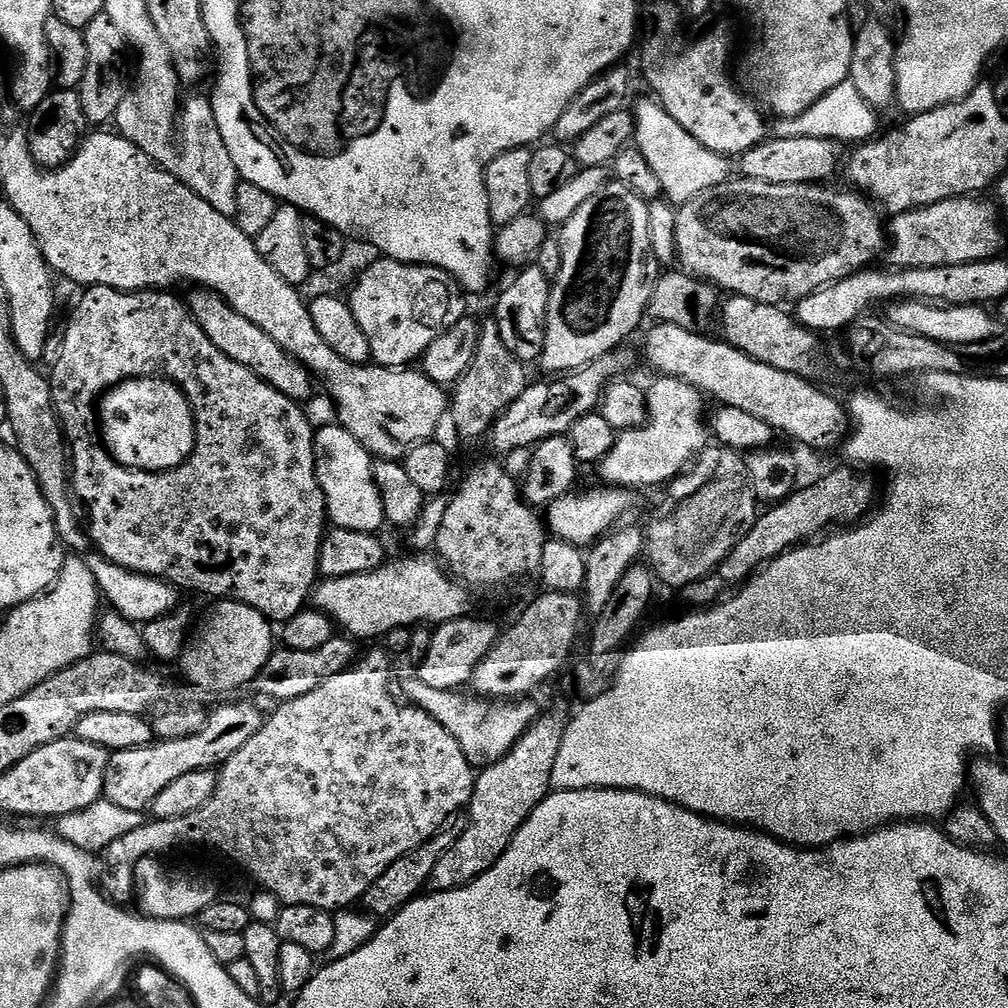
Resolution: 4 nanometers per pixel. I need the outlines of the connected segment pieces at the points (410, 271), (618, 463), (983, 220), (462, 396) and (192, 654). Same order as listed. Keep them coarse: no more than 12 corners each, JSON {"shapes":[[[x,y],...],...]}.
{"shapes":[[[376,258],[350,303],[372,360],[404,370],[466,315],[441,268]],[[673,376],[617,435],[603,483],[667,485],[709,447],[706,397]],[[956,196],[890,220],[893,269],[995,260],[1001,213]],[[483,321],[474,362],[454,386],[450,420],[464,440],[526,391],[525,365]],[[235,600],[215,606],[185,647],[190,683],[251,685],[274,628]]]}

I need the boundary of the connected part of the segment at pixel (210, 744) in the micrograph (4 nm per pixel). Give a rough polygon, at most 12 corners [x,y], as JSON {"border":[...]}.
{"border":[[211,709],[197,736],[111,753],[103,799],[144,812],[170,782],[238,754],[265,713]]}

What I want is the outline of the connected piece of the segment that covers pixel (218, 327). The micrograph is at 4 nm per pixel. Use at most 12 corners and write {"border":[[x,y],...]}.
{"border":[[201,287],[186,296],[202,334],[292,400],[314,385],[266,330]]}

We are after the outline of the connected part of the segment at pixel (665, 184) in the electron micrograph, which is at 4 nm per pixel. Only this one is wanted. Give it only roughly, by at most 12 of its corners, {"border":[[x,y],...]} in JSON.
{"border":[[659,102],[634,107],[634,147],[679,206],[727,184],[729,157]]}

